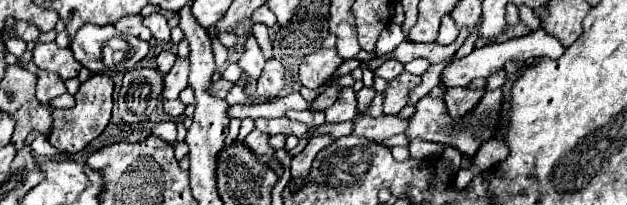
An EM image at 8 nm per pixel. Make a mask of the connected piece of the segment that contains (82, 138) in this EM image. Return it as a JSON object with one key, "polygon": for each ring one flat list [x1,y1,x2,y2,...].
{"polygon":[[92,75,86,83,80,85,78,93,74,96,76,104,74,109,54,109,52,117,52,131,50,131,50,145,56,147,62,153,78,153,82,151,92,139,96,139,104,127,110,121,110,111,112,111,112,89,114,83,108,75]]}

